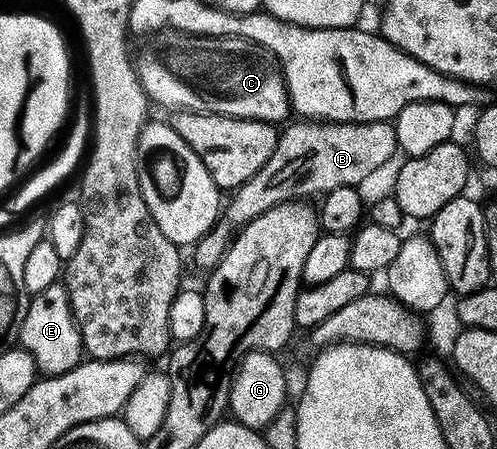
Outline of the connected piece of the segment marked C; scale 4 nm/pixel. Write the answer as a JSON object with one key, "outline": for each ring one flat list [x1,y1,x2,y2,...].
{"outline":[[161,30,145,40,148,41,134,63,140,84,153,105,161,104,164,108,186,112,213,112,243,120,264,120,274,125,289,119,290,105,284,73,280,71,275,56,262,45,235,36,189,36,171,30]]}

